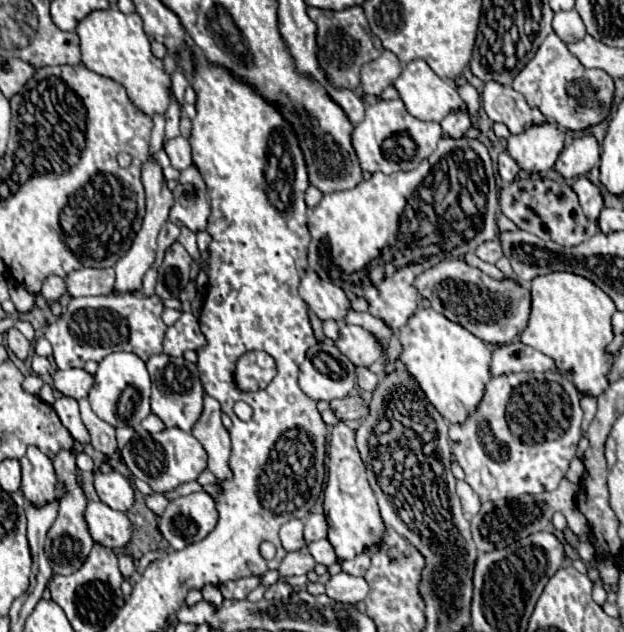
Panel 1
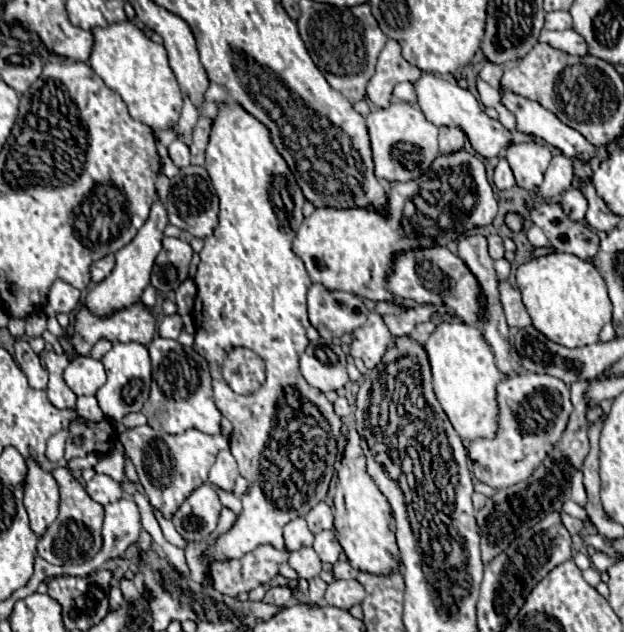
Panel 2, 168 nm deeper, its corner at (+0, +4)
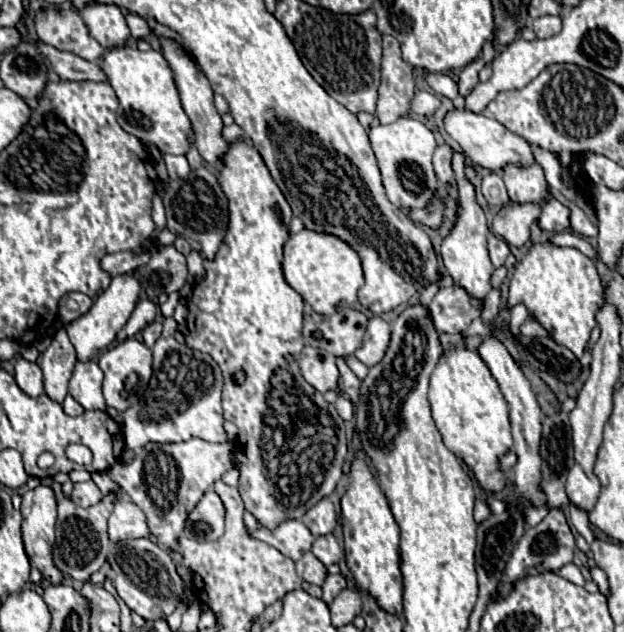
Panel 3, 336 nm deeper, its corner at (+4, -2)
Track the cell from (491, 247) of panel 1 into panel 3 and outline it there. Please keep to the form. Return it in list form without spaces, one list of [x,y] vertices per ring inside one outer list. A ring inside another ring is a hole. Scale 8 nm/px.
[[[488,236],[488,252],[490,252],[490,260],[492,260],[492,264],[496,266],[496,268],[500,268],[502,264],[504,264],[504,260],[506,260],[506,256],[510,254],[510,248],[508,248],[508,244],[504,242],[504,240],[500,240],[500,238],[496,238],[496,236]]]

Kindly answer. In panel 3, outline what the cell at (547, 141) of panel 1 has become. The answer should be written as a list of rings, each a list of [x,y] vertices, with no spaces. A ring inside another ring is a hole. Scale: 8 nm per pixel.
[[[538,162],[530,166],[508,164],[504,168],[504,182],[512,202],[540,202],[546,196],[546,178]]]

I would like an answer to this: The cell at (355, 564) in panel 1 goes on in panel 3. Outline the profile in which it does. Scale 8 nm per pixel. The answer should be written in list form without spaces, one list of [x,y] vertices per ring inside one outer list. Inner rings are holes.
[[[328,574],[326,580],[324,580],[324,584],[322,584],[322,590],[324,590],[322,600],[324,600],[326,604],[330,604],[330,602],[334,600],[334,596],[336,596],[340,590],[344,590],[344,588],[346,588],[346,580],[344,580],[342,574]]]

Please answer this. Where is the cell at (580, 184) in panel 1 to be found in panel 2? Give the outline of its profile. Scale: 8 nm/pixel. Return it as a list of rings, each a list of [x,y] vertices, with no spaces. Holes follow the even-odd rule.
[[[570,188],[562,194],[562,200],[560,200],[562,208],[566,208],[566,214],[570,216],[570,220],[584,220],[584,214],[586,214],[586,198],[582,196],[582,192],[578,188]]]

